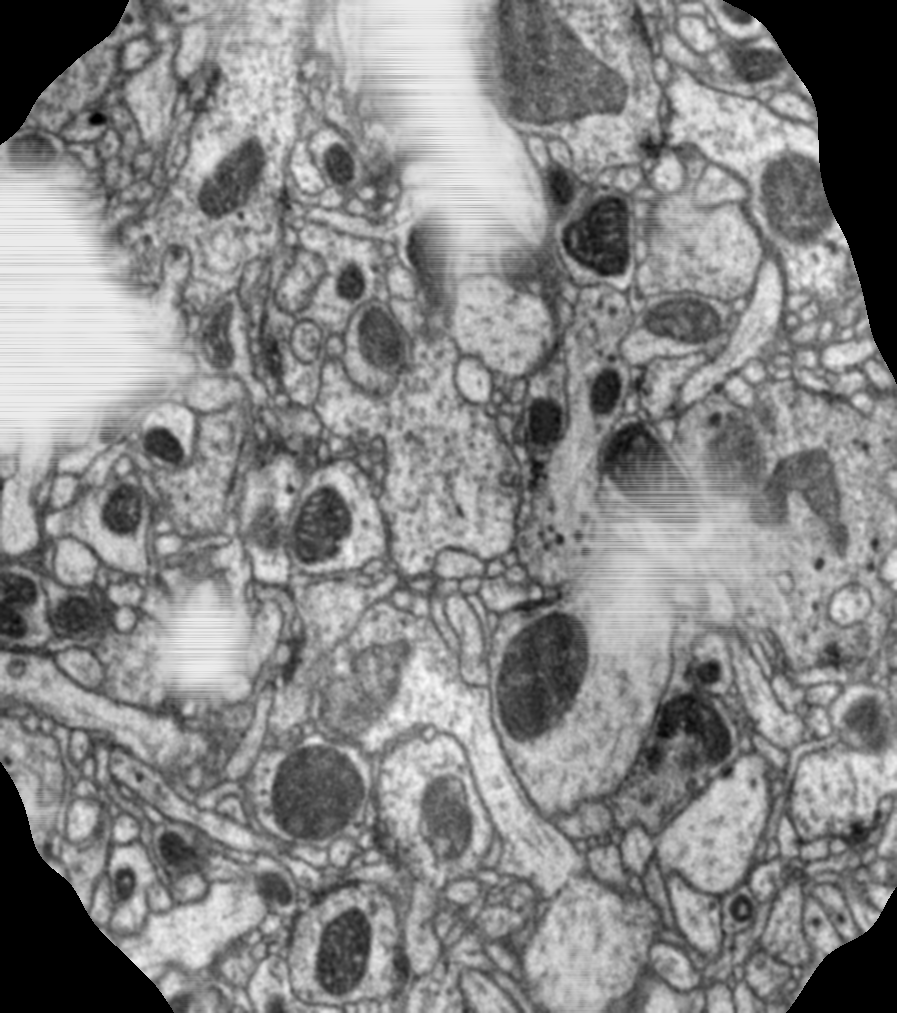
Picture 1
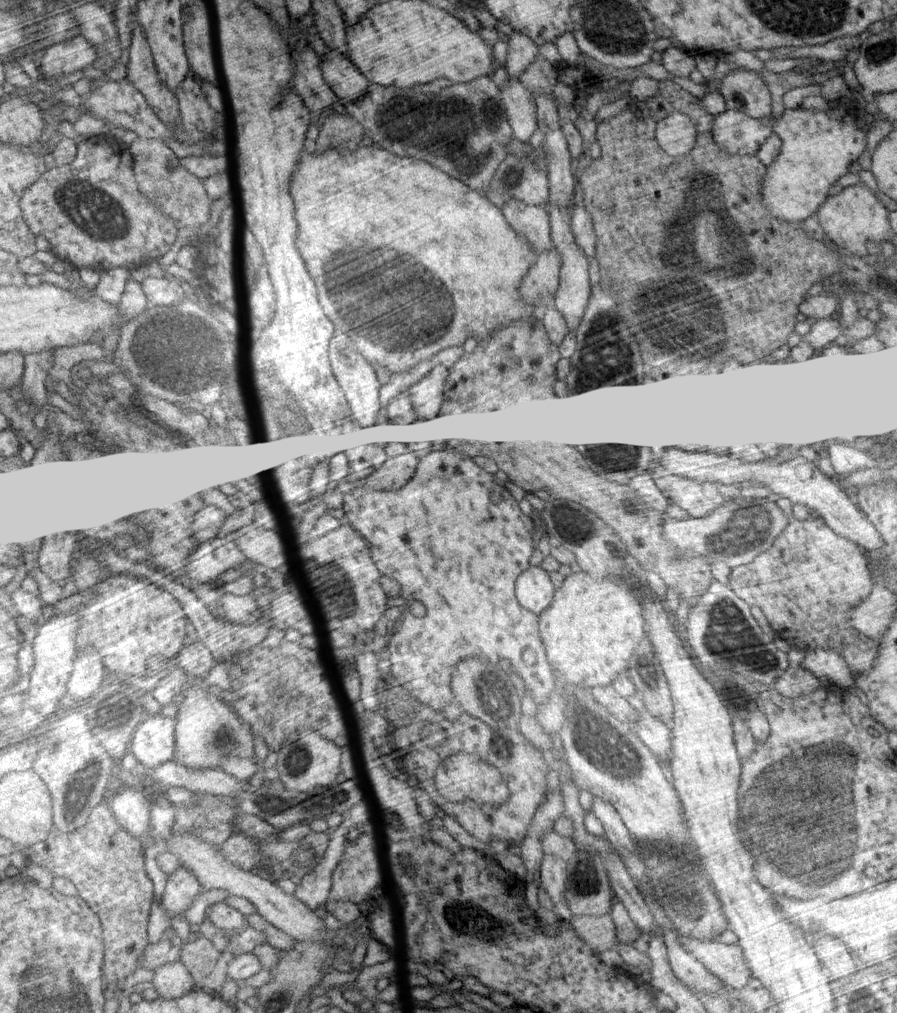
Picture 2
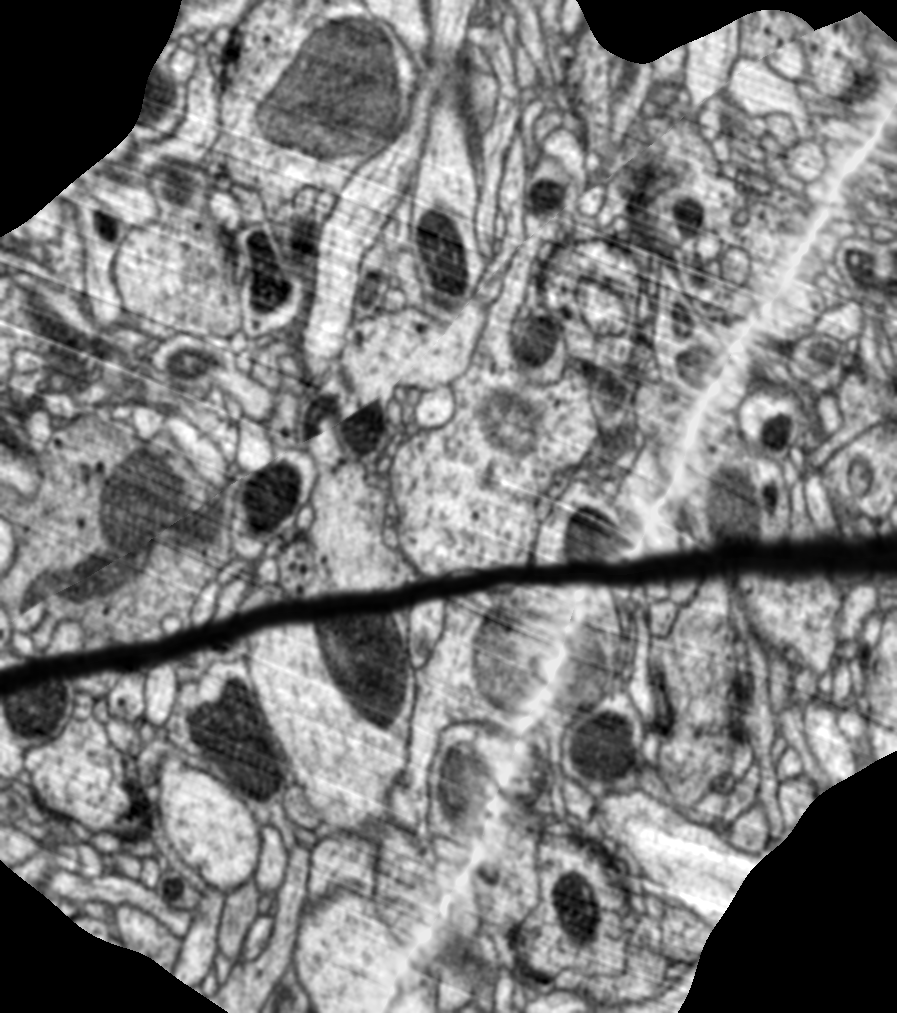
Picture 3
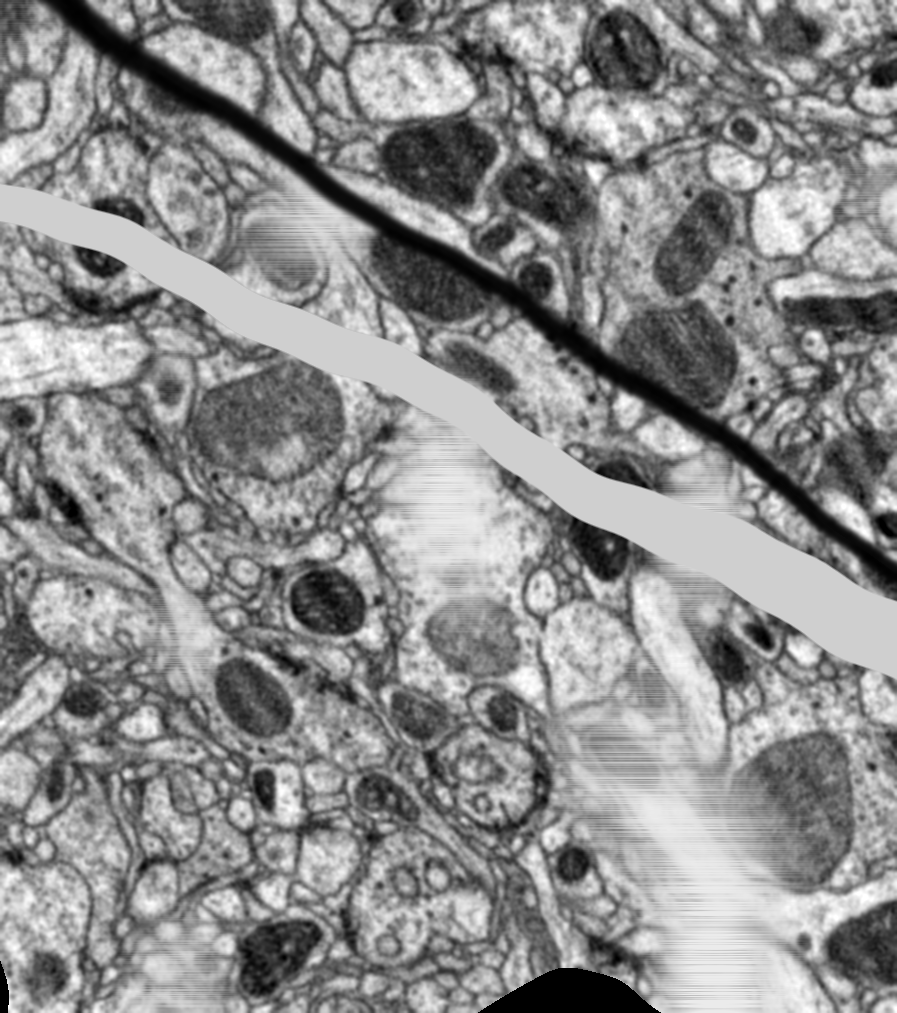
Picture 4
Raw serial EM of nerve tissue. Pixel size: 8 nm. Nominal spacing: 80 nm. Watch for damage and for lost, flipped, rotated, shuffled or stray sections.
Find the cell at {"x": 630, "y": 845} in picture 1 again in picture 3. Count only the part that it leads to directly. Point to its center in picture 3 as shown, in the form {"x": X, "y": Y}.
{"x": 269, "y": 873}

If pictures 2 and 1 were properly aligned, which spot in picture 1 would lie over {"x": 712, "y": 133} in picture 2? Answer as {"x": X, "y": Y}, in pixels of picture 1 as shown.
{"x": 878, "y": 583}

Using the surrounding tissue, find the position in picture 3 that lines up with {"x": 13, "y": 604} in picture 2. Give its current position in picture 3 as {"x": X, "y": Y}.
{"x": 851, "y": 688}

